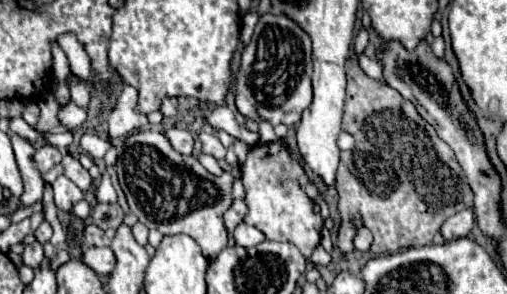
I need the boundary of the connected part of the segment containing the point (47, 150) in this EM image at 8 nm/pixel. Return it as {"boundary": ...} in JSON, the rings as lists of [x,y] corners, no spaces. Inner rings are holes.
{"boundary":[[[41,145],[39,149],[37,149],[37,153],[35,153],[35,163],[37,163],[37,169],[39,169],[39,173],[41,175],[45,175],[53,165],[57,165],[57,163],[61,163],[61,153],[57,151],[57,147],[53,147],[53,145]]]}

